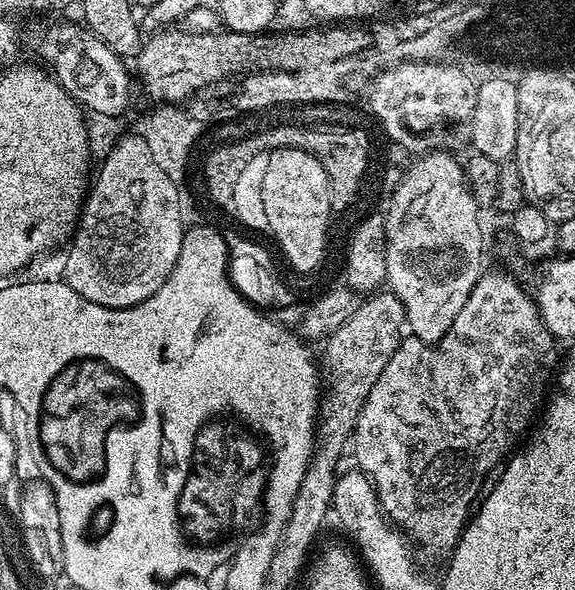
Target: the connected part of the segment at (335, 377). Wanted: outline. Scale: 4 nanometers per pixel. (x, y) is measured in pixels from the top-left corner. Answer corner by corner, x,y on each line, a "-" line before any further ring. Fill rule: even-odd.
382,290
363,299
358,310
327,337
322,366
326,368
330,384
327,383
321,397
318,412
328,412
328,424
344,424
344,428
355,431
357,416
378,375
400,345
406,323
401,300
390,290

